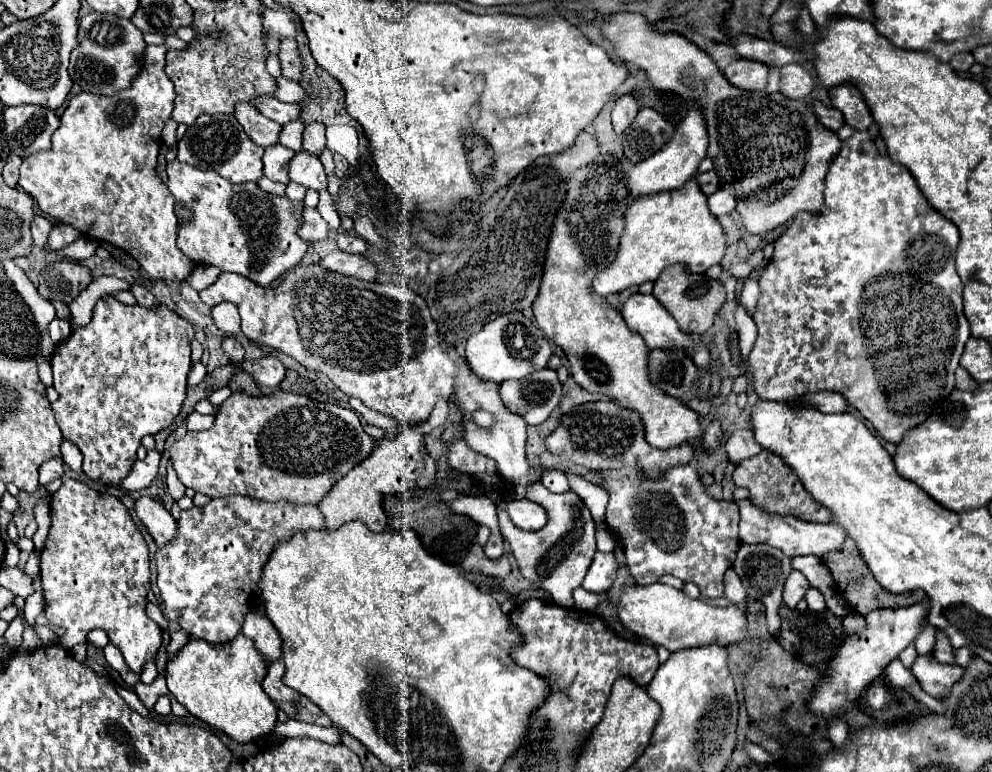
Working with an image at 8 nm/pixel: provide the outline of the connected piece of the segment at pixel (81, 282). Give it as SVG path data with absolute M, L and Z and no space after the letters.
M60 259L40 271L38 293L48 301L62 301L70 305L92 281L94 277L88 267L70 259Z

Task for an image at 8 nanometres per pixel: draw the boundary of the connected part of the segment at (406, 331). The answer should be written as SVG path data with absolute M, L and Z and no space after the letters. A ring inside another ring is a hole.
M302 265L294 271L282 275L278 287L260 287L254 281L238 273L220 273L218 281L200 291L200 299L213 307L223 299L232 301L240 309L242 317L242 333L248 339L260 341L268 347L274 347L298 363L312 371L324 373L340 391L346 395L358 397L366 407L394 417L398 421L406 421L410 425L420 425L428 419L434 405L448 397L452 399L462 415L464 427L464 441L470 445L472 451L486 455L496 461L500 475L504 481L510 483L510 491L514 499L524 499L528 481L530 463L526 461L524 445L526 445L526 423L520 415L510 413L498 393L498 385L488 385L488 381L480 381L468 367L468 363L456 353L454 345L448 345L444 335L440 333L436 321L430 317L430 309L426 301L414 293L410 287L404 285L382 285L382 283L368 283L356 281L354 277L344 277L340 273L328 273L320 269L320 265ZM476 409L484 409L496 417L490 429L476 427L472 421L472 413Z

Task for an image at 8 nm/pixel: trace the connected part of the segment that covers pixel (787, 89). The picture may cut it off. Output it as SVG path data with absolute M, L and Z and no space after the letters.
M798 63L784 65L780 69L780 93L792 99L806 99L810 97L810 91L814 89L812 75Z

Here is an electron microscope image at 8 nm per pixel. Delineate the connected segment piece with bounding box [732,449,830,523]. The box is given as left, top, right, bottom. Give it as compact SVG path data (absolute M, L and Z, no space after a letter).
M764 449L758 455L754 455L752 459L746 459L740 465L736 465L732 479L738 487L746 487L750 491L750 501L754 505L766 509L768 513L794 515L802 521L818 521L818 523L830 521L828 509L824 509L820 503L812 501L812 495L806 493L806 489L802 487L798 477L792 473L792 469L786 467L784 461L778 455L774 455L772 451Z

